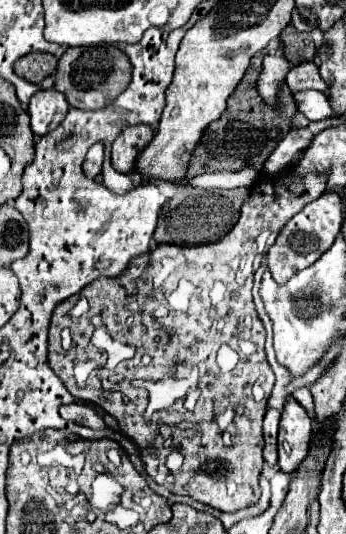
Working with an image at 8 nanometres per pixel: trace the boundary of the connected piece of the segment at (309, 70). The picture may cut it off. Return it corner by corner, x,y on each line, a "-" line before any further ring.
301,62
297,66
293,66
287,74
287,86
289,90
295,94
295,92
301,92
301,90
321,90
325,92
327,90
327,84
323,82
323,78
319,76
319,70
317,70
317,64
315,62

